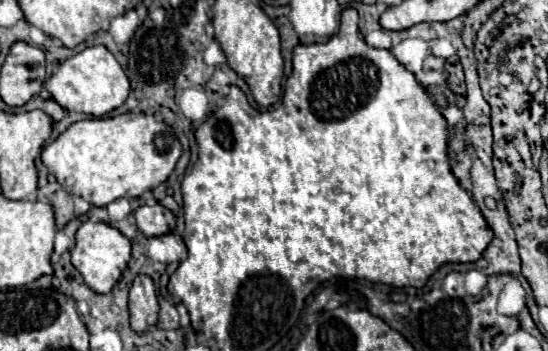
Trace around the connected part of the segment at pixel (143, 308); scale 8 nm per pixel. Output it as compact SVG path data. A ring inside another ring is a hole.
M138 275L130 287L130 325L142 333L158 323L160 305L156 299L156 287L148 275Z

